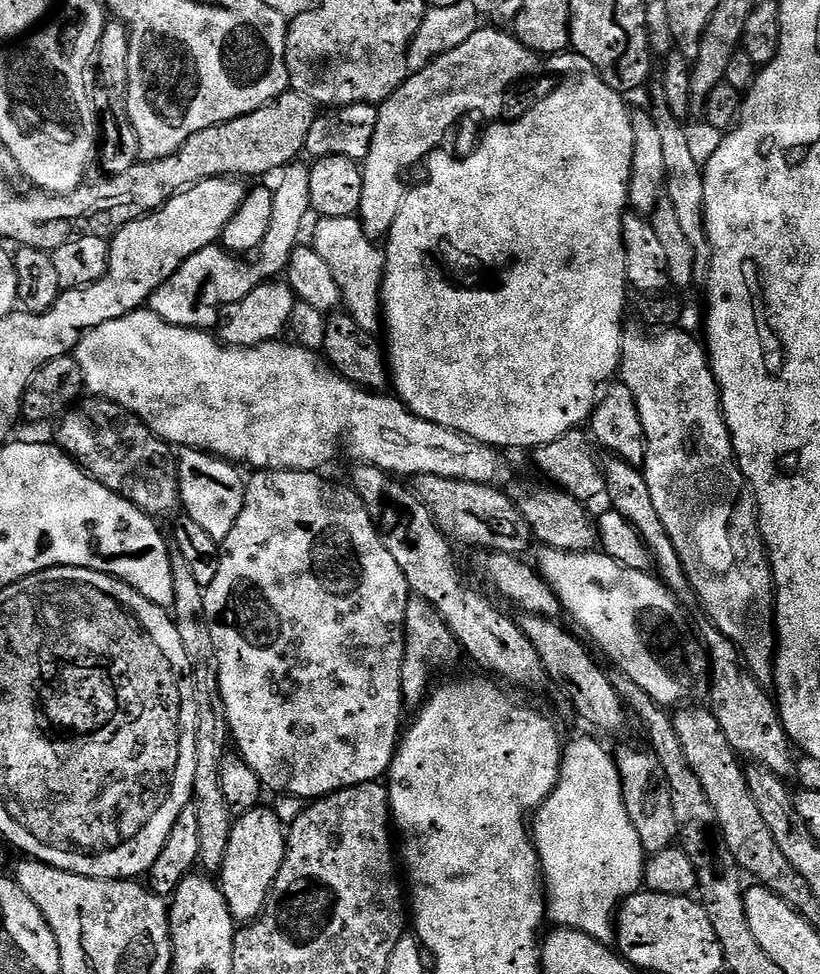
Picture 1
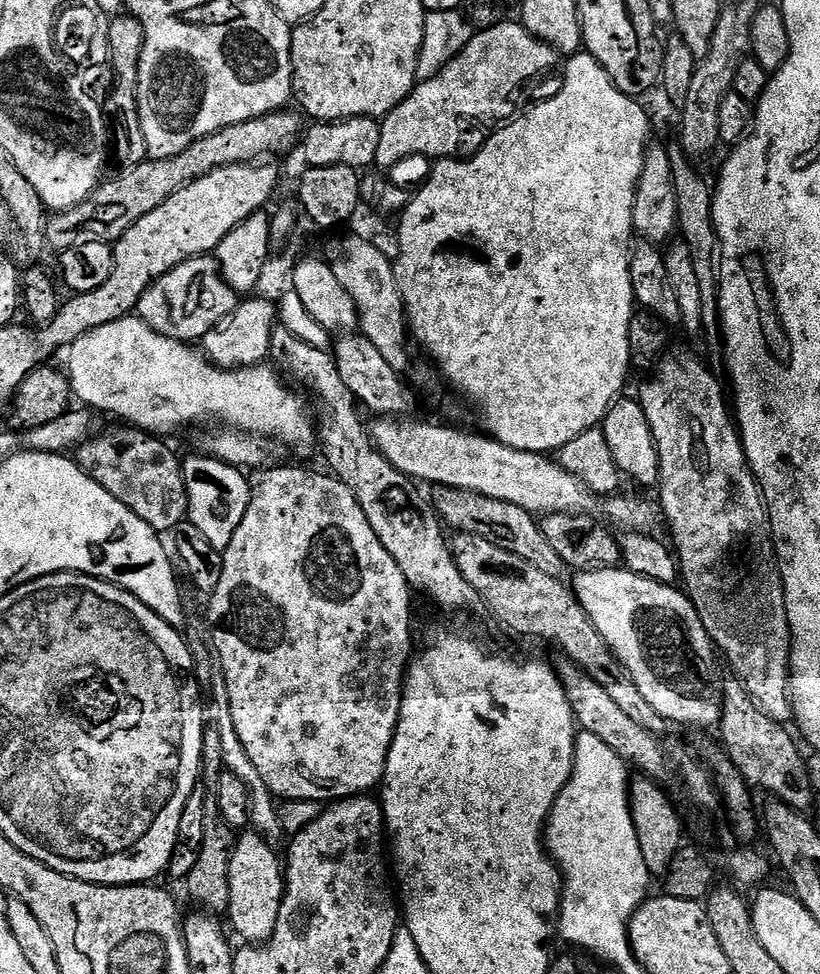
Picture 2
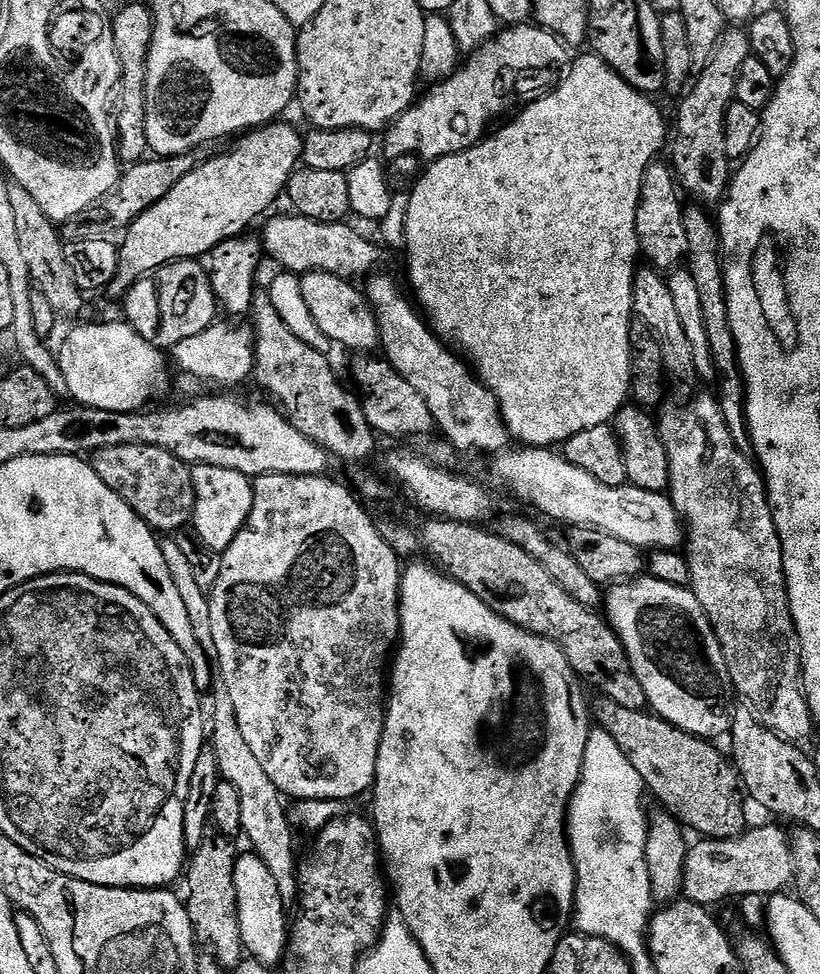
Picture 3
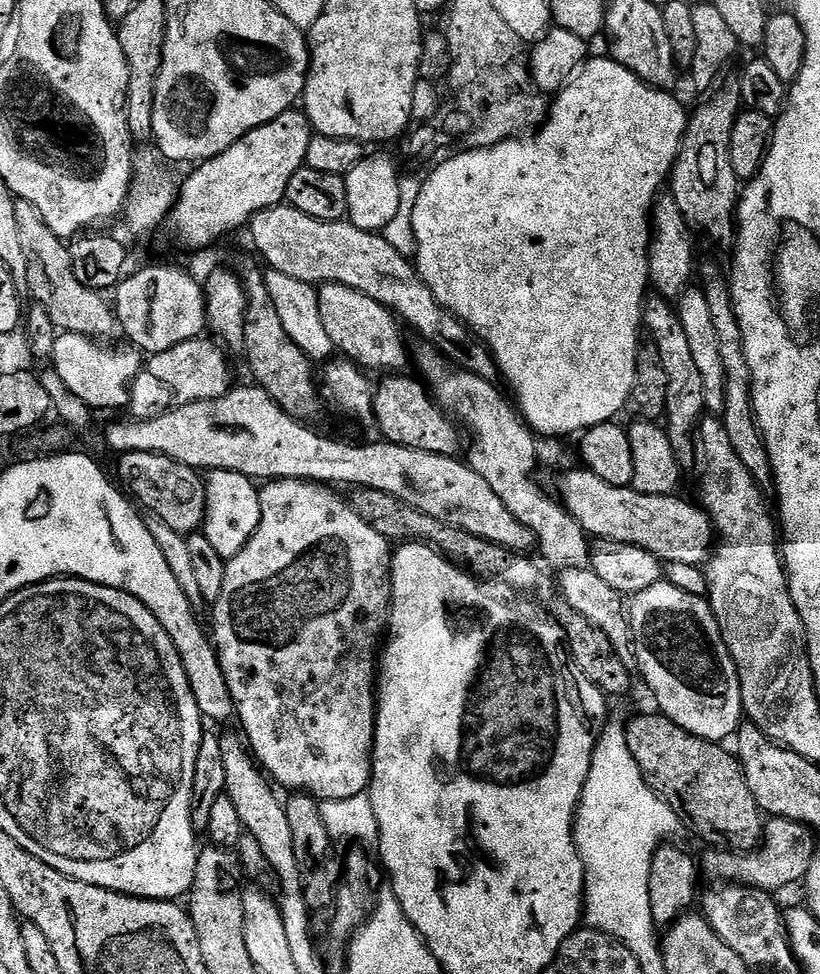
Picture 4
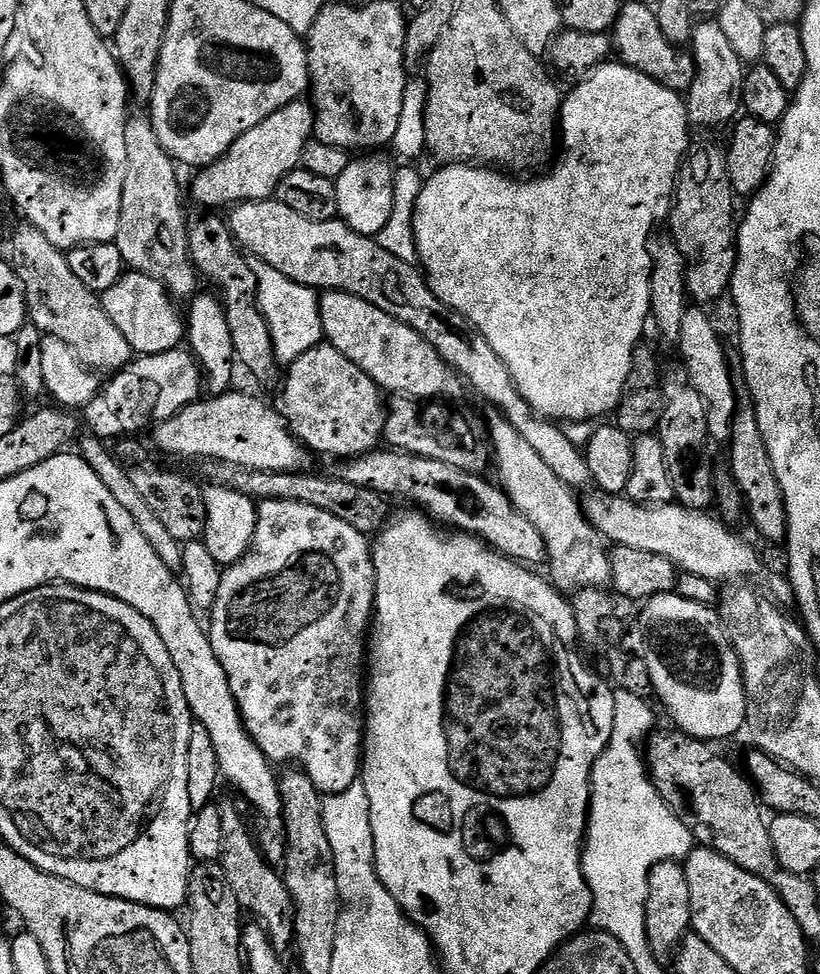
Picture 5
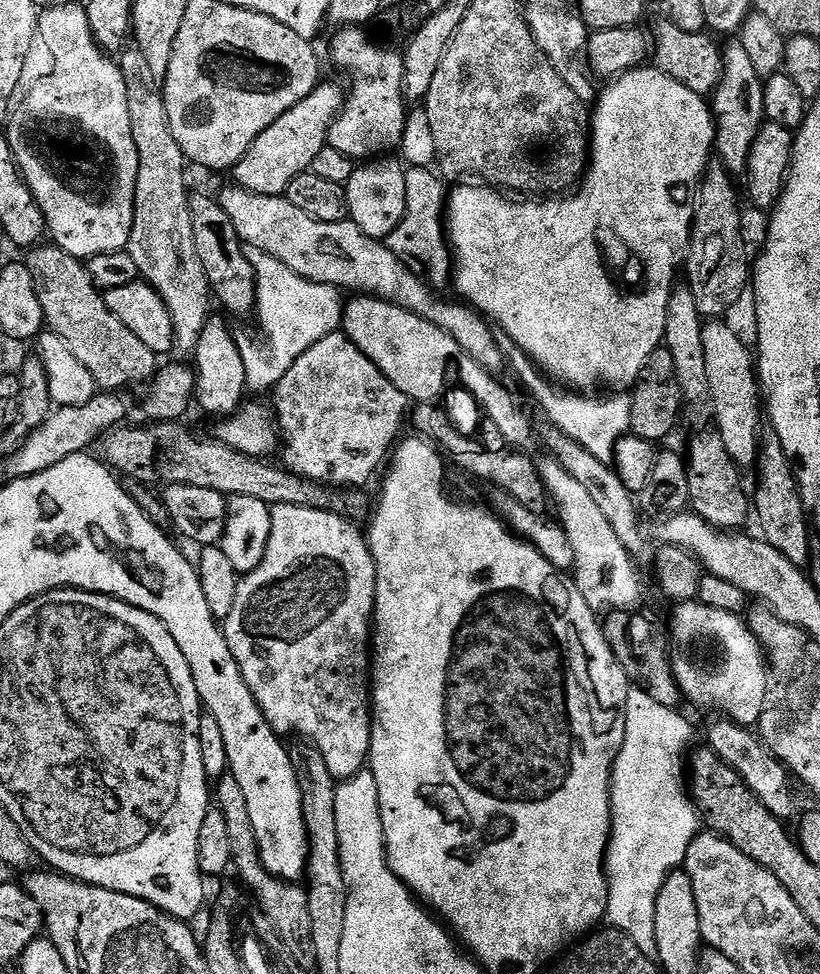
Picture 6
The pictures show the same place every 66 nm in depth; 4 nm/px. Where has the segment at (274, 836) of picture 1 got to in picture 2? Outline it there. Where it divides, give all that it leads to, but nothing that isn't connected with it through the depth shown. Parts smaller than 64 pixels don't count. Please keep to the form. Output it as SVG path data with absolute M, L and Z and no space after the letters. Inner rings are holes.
M248 830L237 839L230 858L230 902L227 917L232 918L232 928L244 942L263 942L272 935L280 903L284 901L284 868L276 857L271 843L259 832ZM245 835L245 836L244 836Z

